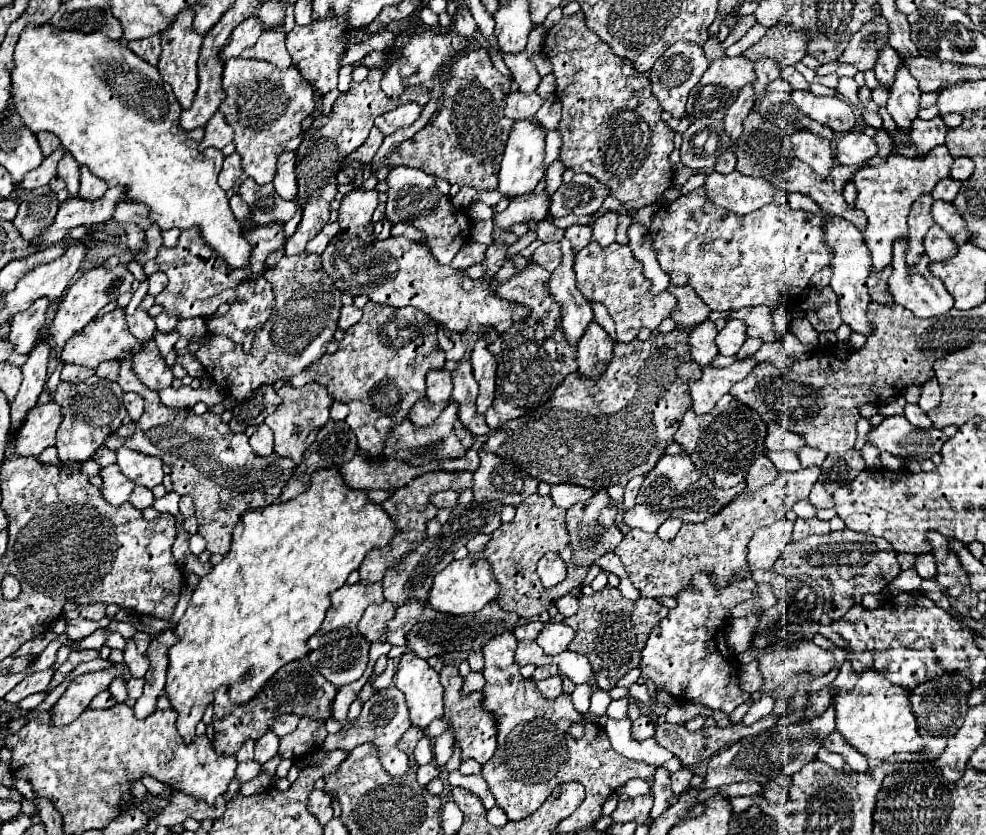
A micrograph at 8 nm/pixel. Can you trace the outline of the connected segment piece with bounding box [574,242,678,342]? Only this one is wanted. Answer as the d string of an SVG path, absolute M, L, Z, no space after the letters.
M590 242L576 254L574 272L578 290L590 302L600 302L608 308L608 314L616 322L618 342L632 342L638 336L640 328L656 330L664 318L670 318L676 310L676 296L668 290L660 294L650 292L650 280L642 274L642 262L638 262L630 250L630 246L612 242L602 248L598 242Z

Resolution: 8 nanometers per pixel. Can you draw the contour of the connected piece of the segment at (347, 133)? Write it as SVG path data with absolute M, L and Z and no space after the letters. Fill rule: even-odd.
M374 70L362 84L352 84L348 94L340 94L340 98L336 100L336 104L332 108L330 122L326 126L322 126L320 130L310 132L306 136L306 142L302 142L302 146L298 148L298 196L296 196L296 202L300 202L304 206L304 216L302 216L302 222L298 224L296 232L286 242L286 248L284 248L286 256L302 254L306 250L306 244L330 222L330 202L334 200L334 196L338 192L336 174L342 166L342 158L346 158L346 154L354 152L358 146L364 144L370 128L374 126L374 118L388 110L394 110L400 104L416 102L420 106L426 106L426 102L430 100L430 94L424 86L410 88L400 98L388 98L386 94L382 94L380 78L382 78L382 72Z

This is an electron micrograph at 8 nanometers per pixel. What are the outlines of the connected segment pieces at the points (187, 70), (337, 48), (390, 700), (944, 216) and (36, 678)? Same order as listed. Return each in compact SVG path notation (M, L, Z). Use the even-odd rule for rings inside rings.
M192 8L184 10L182 14L176 16L172 26L166 32L162 32L162 54L158 62L158 70L162 78L174 88L174 94L184 110L192 106L192 100L198 90L198 58L200 58L200 48L204 40L200 34L194 34L192 20L194 20L194 10Z
M326 16L308 26L294 26L292 32L288 34L288 38L286 38L288 54L292 56L292 62L300 70L300 74L314 86L318 96L324 96L338 86L338 70L342 66L340 64L342 56L346 54L348 42L352 42L352 38L354 38L354 34L350 34L350 32L352 32L352 28L346 24L346 18Z
M390 686L386 690L376 692L370 700L364 702L362 714L356 720L356 724L350 722L348 730L340 730L338 734L328 734L324 744L322 744L322 750L324 752L332 752L332 750L338 750L338 748L340 750L352 750L354 746L360 746L364 742L374 742L380 748L382 764L386 766L386 770L390 770L390 774L398 776L398 774L404 774L408 770L408 758L406 758L406 754L402 754L396 748L396 742L402 738L402 734L410 726L412 726L412 722L410 722L410 714L408 714L408 706L406 706L404 694L396 686Z
M936 200L932 206L932 214L938 226L942 226L946 232L954 234L954 240L958 244L966 244L970 240L970 232L966 228L964 218L958 214L956 206L952 206L952 202L944 202L944 200Z
M52 668L42 670L42 672L28 674L20 684L16 684L16 686L12 688L12 692L8 692L8 694L4 696L4 700L10 702L10 704L16 704L16 702L20 702L22 698L26 698L26 696L30 696L30 694L44 692L44 690L48 688L50 680L52 680L52 674L54 674Z

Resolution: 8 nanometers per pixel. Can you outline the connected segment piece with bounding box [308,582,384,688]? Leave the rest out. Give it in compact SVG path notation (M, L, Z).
M346 584L342 588L338 588L332 596L332 606L330 610L326 612L326 618L322 622L322 628L318 634L314 634L310 640L308 640L308 646L310 646L310 662L314 662L318 666L318 670L322 670L322 676L332 682L336 688L342 688L344 684L350 684L354 680L358 680L364 670L366 670L366 664L368 664L368 650L370 650L370 644L366 642L364 636L358 634L358 622L364 614L364 610L370 606L370 604L380 604L384 602L382 598L382 584Z

